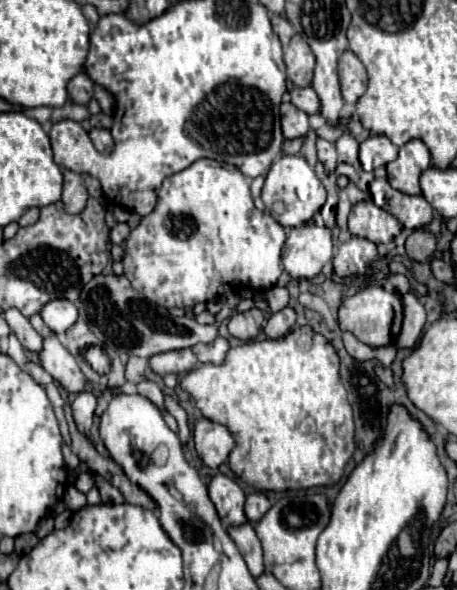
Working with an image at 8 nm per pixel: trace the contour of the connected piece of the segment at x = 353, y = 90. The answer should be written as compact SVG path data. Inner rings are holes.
M348 49L340 57L338 63L338 75L340 75L340 87L342 87L342 97L346 103L354 105L366 91L368 85L368 75L360 59Z

